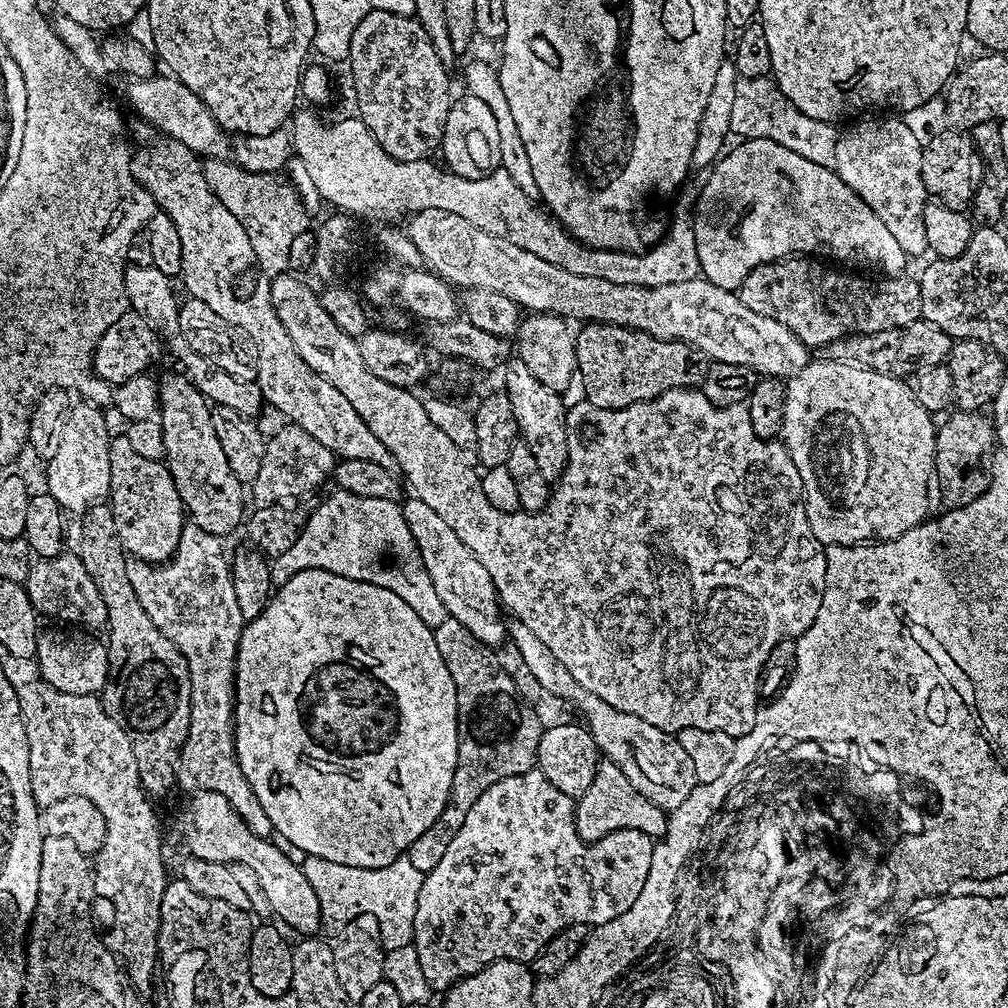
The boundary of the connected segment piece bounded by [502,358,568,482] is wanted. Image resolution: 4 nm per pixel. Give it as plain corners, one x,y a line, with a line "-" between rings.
512,358
503,365
504,384
502,391
510,398
510,406
514,406
516,431
519,439
530,446
530,454
538,461
538,470
542,470
542,478
550,482
560,479
568,461
566,450
566,404
563,404
561,393
547,389
520,359

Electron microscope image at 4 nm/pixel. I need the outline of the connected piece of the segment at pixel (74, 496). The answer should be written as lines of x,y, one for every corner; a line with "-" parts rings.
87,402
73,403
58,451
46,462
46,492
58,501
68,514
82,514
90,506
101,503
110,493
110,431
99,407

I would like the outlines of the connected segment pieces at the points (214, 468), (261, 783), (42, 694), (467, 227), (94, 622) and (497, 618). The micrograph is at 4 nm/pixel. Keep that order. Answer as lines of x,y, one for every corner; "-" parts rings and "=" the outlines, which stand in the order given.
183,373
160,376
158,419
163,428
164,463
174,478
175,489
183,499
193,523
218,537
243,523
246,490
235,477
214,429
210,402
=
302,570
294,574
285,584
275,589
274,595
264,605
262,614
258,614
253,620
247,621
244,633
240,636
238,650
236,651
236,702
234,705
234,731
236,734
236,760
242,766
242,774
246,774
246,782
258,794
258,802
262,802
262,810
266,810
266,818
270,818
275,835
281,841
289,840
298,851
304,852
305,857
317,856
326,862
338,862
342,866
358,866
359,868
381,868
390,866
390,862
401,859
407,853
410,842
422,835
442,814
446,806
448,796
452,792
452,779
456,769
458,758
458,722
456,721
456,691
454,690
454,678
450,678
450,670
446,670
446,662
442,662
442,654
438,654
438,642
434,642
434,631
418,618
418,614
394,590
382,590
382,586
374,586
370,582
358,582
354,578
342,578
337,572
330,570
=
5,655
3,659
2,671
10,686
14,686
14,694
18,694
18,706
22,722
26,726
33,794
38,798
90,798
90,802
94,802
94,806
102,810
102,818
106,818
106,842
102,842
102,846
94,853
94,892
112,907
112,929
106,935
106,943
122,965
127,983
131,987
133,984
140,992
148,992
156,980
156,939
160,933
160,907
170,876
169,873
164,873
164,856
160,853
160,824
152,809
153,801
140,783
138,762
134,758
134,746
130,746
128,731
119,720
104,712
103,703
95,695
66,694
46,682
35,659
9,655
=
424,210
415,213
408,222
406,233
414,246
418,246
421,261
445,283
457,289
494,290
506,294
506,298
529,313
548,313
568,322
617,324
619,328
632,328
659,340
681,340
705,353
709,361
750,366
750,370
764,378
793,376
810,359
808,345
786,330
782,322
754,314
750,306
742,306
735,291
714,286
706,279
653,288
615,285
602,278
570,274
503,238
480,230
455,214
=
64,550
56,557
37,559
29,567
26,589
30,602
41,617
49,616
52,620
61,620
61,625
81,624
81,629
103,629
108,623
106,602
102,602
102,594
98,586
94,586
94,578
82,566
82,558
71,550
=
415,498
406,500
402,504
404,517
414,534
426,574
430,574
430,582
434,582
434,591
438,598
442,598
442,606
449,617
462,622
462,626
466,626
466,630
470,630
478,642
489,646
499,645
506,636
506,619
497,599
494,582
490,574
486,574
486,566
474,558
470,546
466,546
466,542
462,542
462,538
458,538
458,534
446,526
445,520
439,514
434,514
430,506
426,506
426,502

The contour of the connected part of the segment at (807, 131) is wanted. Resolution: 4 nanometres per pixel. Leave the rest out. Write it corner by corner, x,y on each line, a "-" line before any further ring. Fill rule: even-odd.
770,76
762,78
738,78
734,88
733,110
730,114
730,134
739,139
753,140
766,138
778,142
802,158
815,162
818,166
834,169
836,142
839,131
829,121
810,118
802,114
781,93
776,81
-
836,128
836,129
835,129
-
737,135
737,136
736,136

